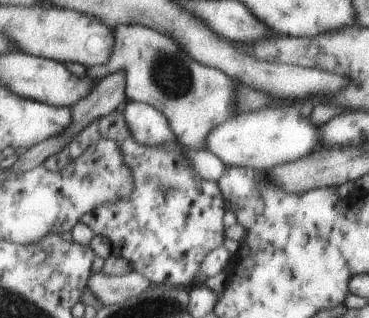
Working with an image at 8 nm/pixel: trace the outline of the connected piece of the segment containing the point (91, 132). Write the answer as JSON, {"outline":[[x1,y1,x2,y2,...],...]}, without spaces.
{"outline":[[117,111,91,124,62,153,50,157,50,170,57,173,66,169,102,139,121,142,126,162,135,172,136,190,130,198,113,205,103,205,85,214,82,222,89,224,96,234,108,237,116,252,129,260,132,270,148,277,152,284,192,288,198,283,208,255,224,247,227,238,224,216,228,204,222,198,224,194,220,184,203,181,194,174,181,150,186,146,180,140,164,147,147,147,138,142,130,130,125,113]]}

